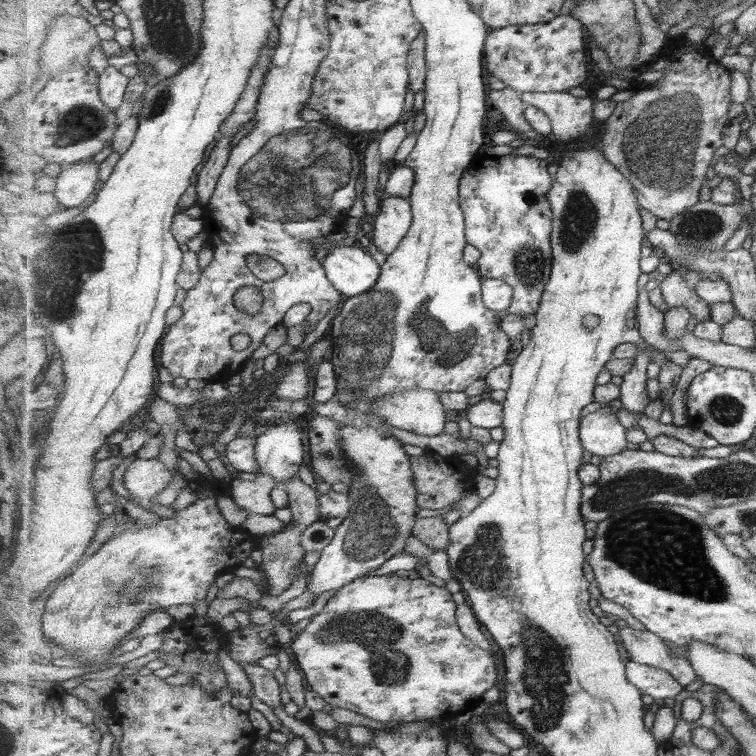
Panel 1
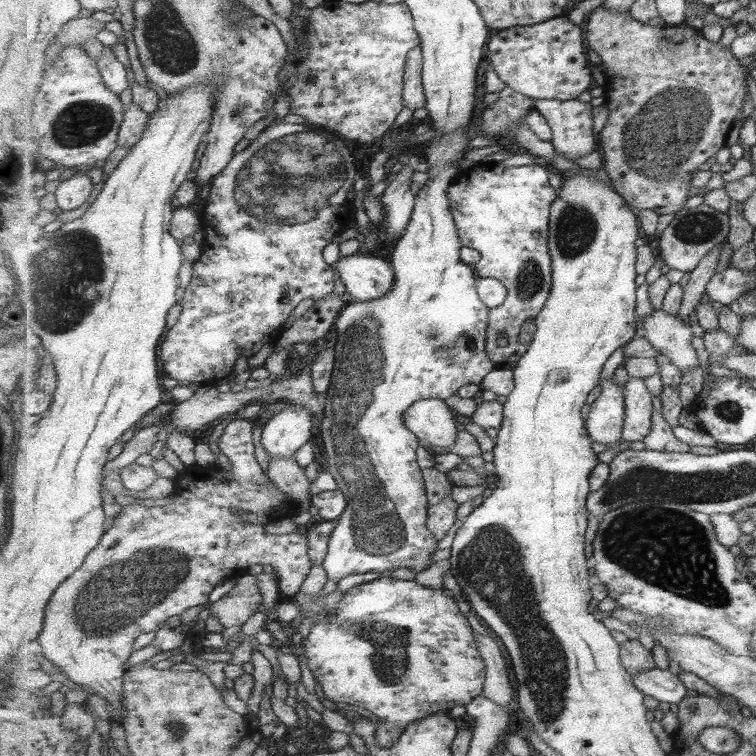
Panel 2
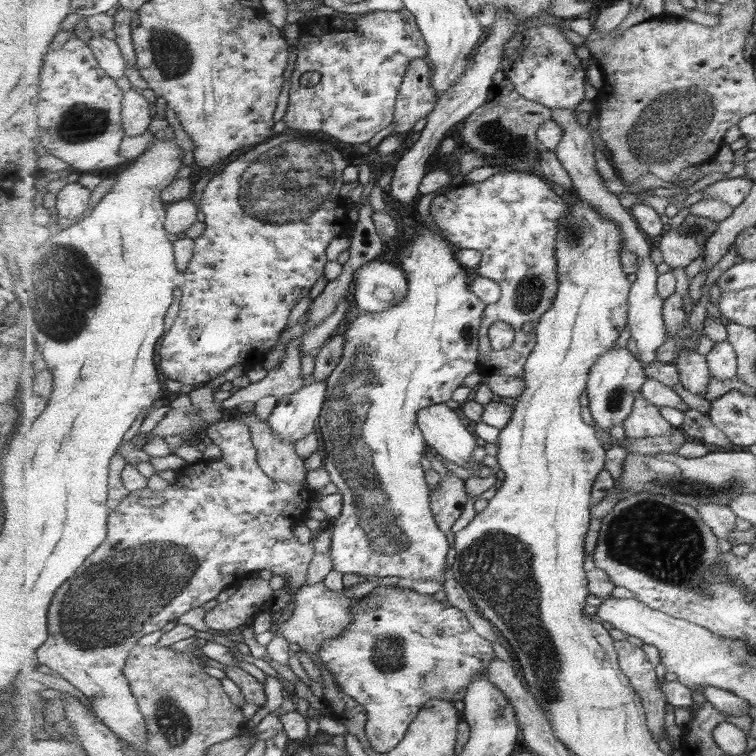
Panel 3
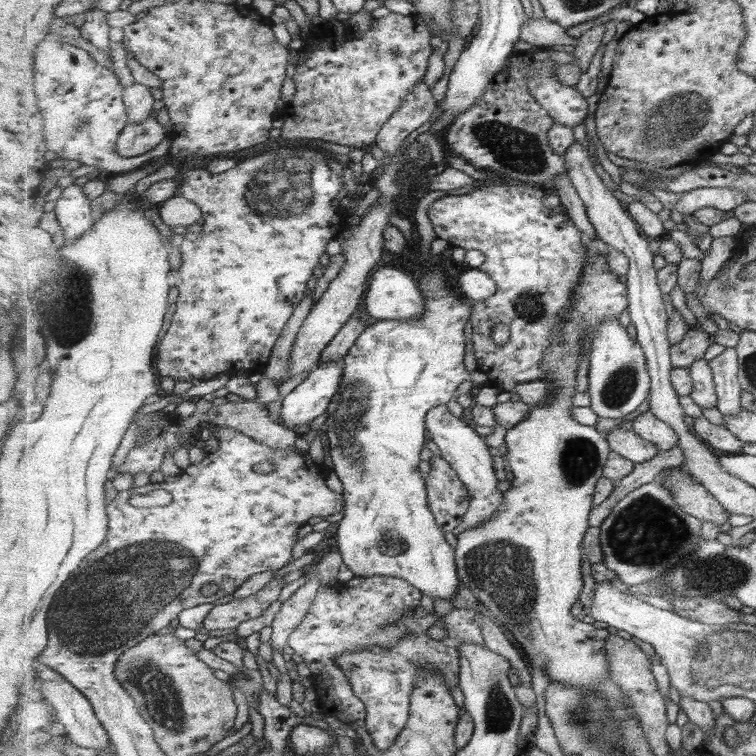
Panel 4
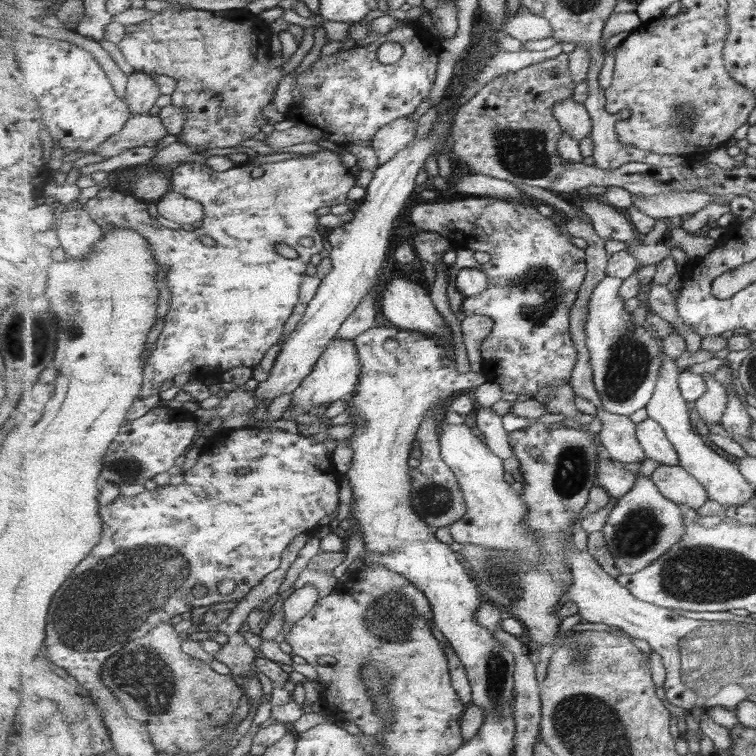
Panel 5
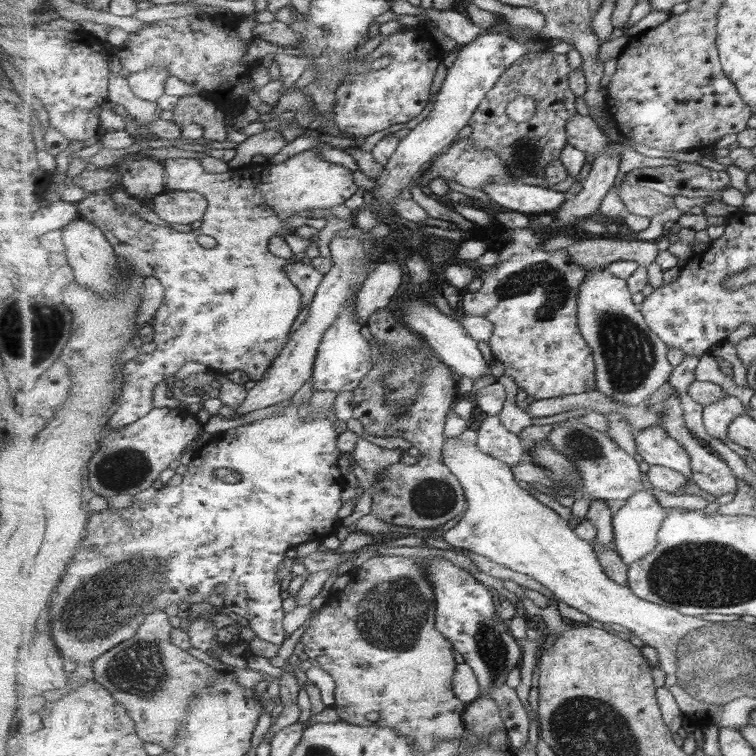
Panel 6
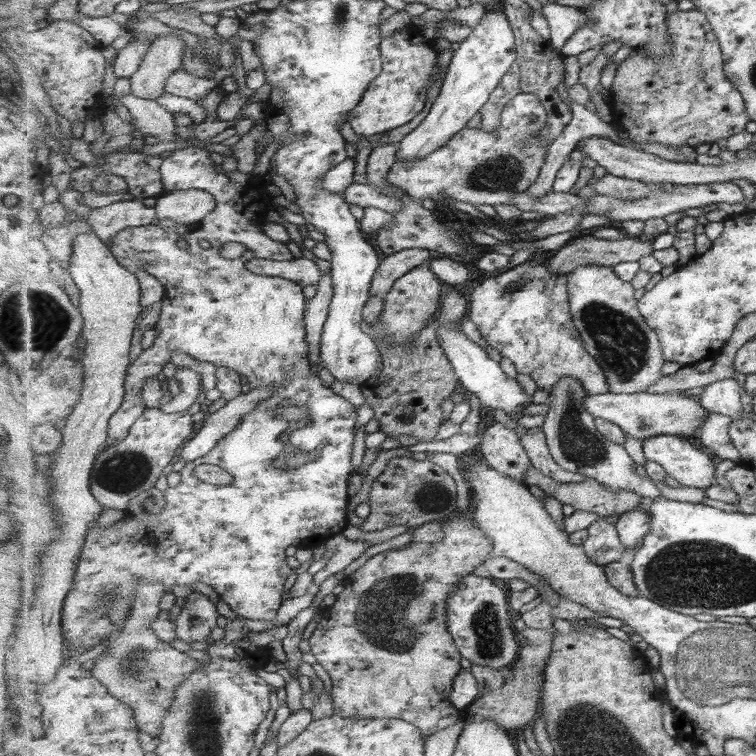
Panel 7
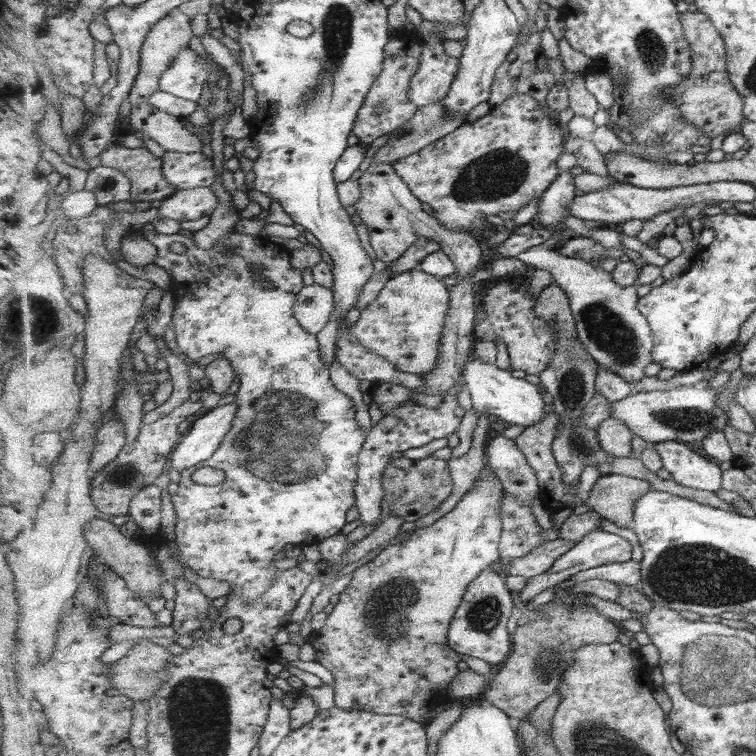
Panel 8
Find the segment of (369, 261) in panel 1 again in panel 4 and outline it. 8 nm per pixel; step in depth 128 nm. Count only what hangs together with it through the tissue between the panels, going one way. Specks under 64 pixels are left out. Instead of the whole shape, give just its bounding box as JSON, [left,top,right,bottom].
[364,267,427,321]

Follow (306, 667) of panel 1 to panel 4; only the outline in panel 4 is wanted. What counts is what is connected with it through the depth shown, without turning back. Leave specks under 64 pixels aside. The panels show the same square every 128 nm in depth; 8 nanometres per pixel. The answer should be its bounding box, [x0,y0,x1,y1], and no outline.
[334,608,486,750]

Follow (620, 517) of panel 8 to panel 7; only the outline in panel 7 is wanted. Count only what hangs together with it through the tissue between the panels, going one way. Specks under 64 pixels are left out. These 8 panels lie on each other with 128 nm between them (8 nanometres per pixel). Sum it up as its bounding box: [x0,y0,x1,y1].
[527,468,647,518]

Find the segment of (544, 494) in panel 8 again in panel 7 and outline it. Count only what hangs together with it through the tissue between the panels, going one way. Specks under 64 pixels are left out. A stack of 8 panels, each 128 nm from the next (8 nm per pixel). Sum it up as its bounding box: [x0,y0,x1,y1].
[521,426,586,484]

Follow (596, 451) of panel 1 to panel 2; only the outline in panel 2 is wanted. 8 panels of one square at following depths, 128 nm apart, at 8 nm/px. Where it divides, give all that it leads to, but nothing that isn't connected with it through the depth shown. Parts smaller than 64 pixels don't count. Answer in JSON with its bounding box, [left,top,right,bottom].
[586,375,626,448]

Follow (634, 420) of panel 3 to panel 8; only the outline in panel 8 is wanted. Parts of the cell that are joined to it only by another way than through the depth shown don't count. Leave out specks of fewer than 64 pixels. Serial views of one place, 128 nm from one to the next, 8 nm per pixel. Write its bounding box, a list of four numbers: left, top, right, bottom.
[653,442,723,493]

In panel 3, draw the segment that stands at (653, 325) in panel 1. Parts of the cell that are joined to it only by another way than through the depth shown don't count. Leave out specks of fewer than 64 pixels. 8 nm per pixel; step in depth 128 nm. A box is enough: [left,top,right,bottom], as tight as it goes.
[674,349,713,396]

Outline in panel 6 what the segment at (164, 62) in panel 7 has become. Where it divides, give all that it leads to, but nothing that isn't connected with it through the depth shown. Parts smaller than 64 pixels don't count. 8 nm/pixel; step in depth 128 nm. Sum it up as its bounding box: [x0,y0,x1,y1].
[127,67,169,102]

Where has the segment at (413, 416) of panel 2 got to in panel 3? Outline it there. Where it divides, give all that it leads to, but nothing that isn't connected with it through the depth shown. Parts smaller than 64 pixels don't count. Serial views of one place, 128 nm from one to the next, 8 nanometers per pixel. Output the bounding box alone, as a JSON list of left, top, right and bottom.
[418,404,485,478]

